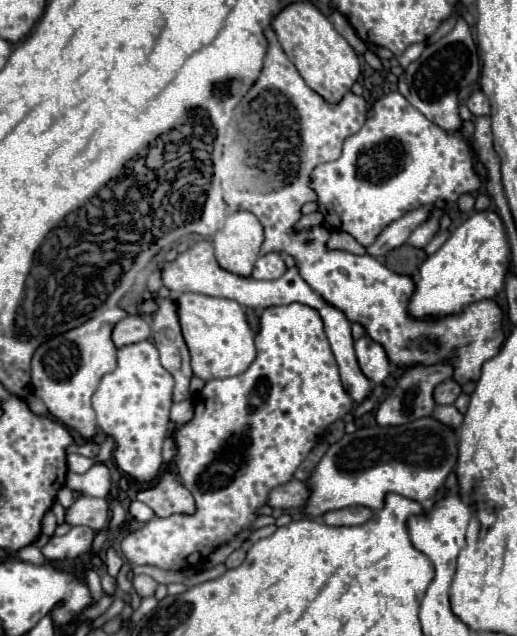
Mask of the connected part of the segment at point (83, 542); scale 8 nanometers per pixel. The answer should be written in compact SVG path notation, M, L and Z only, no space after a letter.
M73 526L63 536L53 536L41 549L45 559L61 561L61 559L77 559L91 549L91 541L95 531L85 526Z

